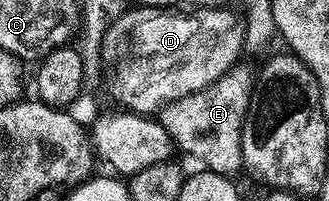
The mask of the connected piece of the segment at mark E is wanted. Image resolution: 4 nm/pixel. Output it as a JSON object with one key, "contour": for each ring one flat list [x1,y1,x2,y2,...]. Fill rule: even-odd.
{"contour":[[237,69,228,71,227,74,222,75,221,78,216,81,216,83,210,83,209,86,207,86,207,88,205,88,203,91,199,91,197,94,193,94,189,98,178,99,177,102,173,102,169,104,169,106,164,107,163,110,158,112,157,115,159,122,163,124,163,128,165,128,165,130,171,134,172,144,174,144,178,150,180,147,180,149,183,150,185,154,192,155,192,157,195,159,200,159,200,161,203,162,200,164,202,164,206,170,215,171,219,175,226,175,228,177,234,176,234,171,237,169,240,170,240,168,243,167,243,146,241,145,241,137,243,136,243,122,247,116,247,107,253,102,253,95,251,95,251,79,253,83,252,72,250,75,250,73,247,71,238,71,239,70]]}

